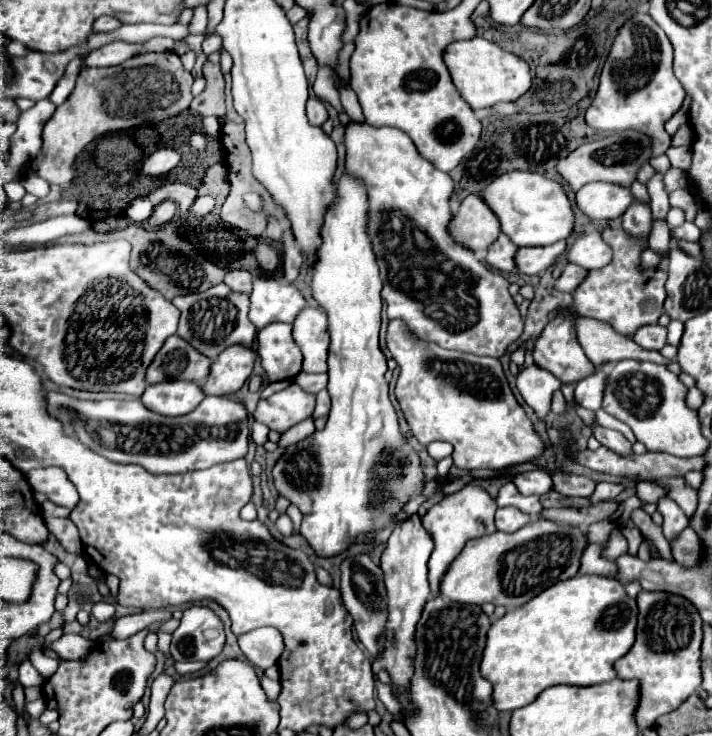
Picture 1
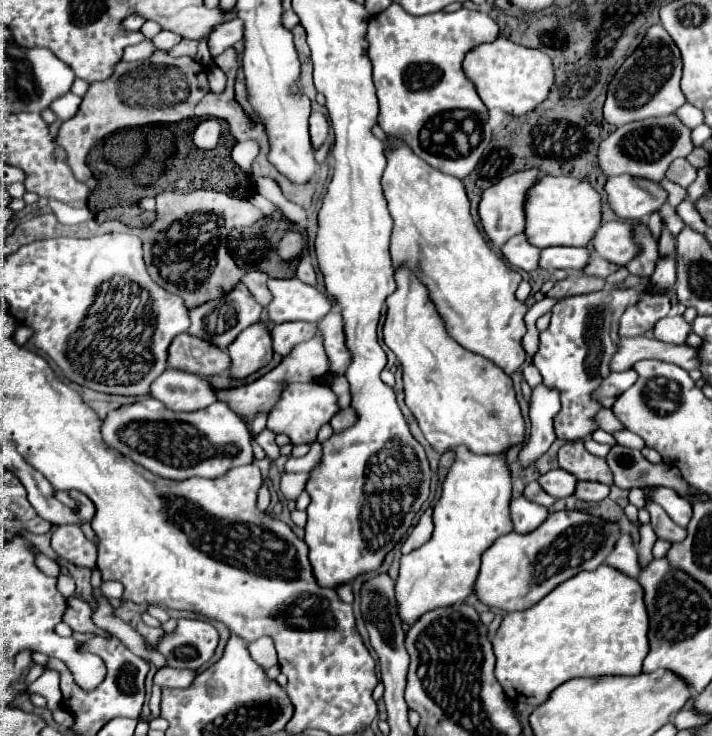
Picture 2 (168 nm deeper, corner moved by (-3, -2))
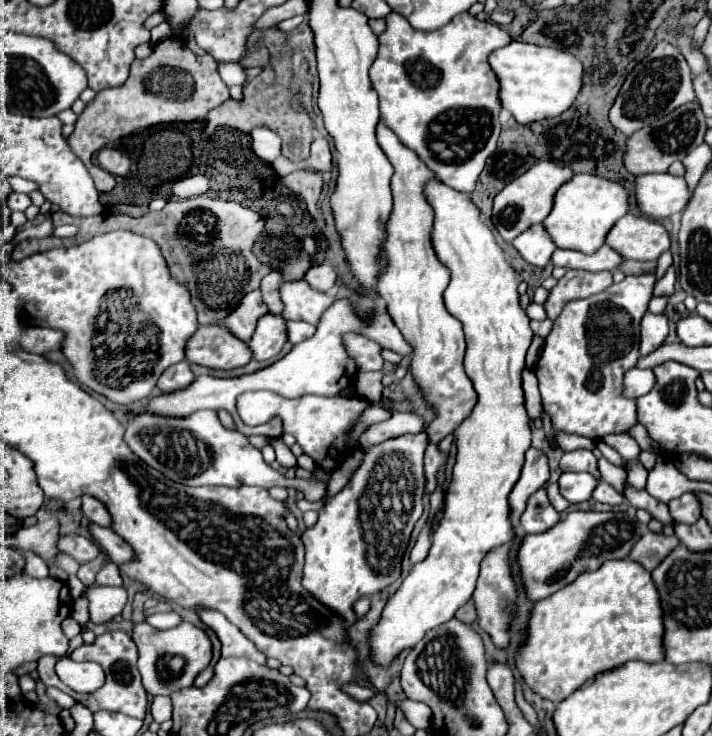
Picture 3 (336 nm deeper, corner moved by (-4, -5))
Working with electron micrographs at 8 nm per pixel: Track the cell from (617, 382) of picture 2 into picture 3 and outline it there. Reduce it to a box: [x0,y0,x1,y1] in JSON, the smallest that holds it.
[624,370,656,398]

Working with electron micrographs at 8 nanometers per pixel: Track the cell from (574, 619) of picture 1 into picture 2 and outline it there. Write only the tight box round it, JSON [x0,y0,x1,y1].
[493,565,649,707]

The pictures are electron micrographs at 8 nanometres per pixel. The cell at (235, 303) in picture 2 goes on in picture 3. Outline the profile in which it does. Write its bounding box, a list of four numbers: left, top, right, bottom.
[222,290,268,342]

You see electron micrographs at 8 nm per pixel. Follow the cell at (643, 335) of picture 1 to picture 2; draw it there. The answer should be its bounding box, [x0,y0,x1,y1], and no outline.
[653,315,691,343]

